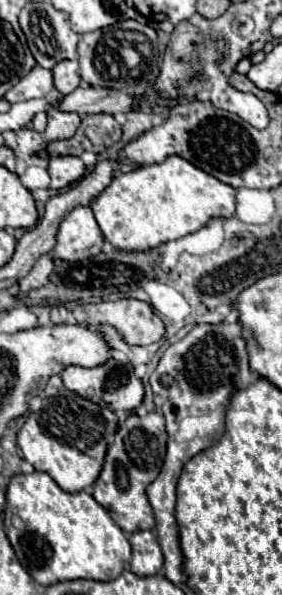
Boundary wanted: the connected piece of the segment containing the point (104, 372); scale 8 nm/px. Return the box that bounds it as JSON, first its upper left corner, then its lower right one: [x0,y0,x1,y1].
[61,359,143,411]

